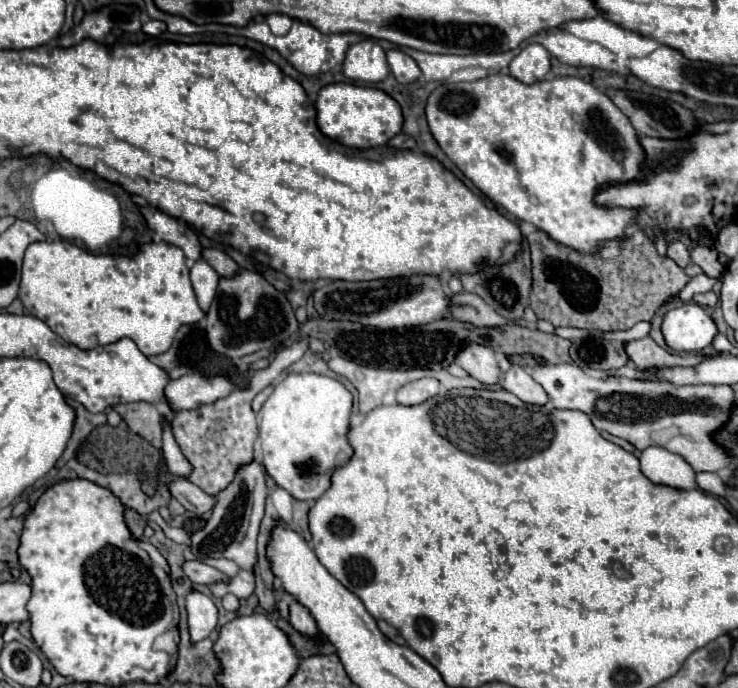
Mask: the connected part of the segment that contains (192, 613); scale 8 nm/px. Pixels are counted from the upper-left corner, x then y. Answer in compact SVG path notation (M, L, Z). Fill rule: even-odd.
M193 588L185 598L185 608L189 616L191 642L209 638L217 626L217 606L213 604L213 600Z

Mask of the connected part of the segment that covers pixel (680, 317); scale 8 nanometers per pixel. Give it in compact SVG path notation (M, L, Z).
M689 302L669 310L663 318L665 342L677 352L703 352L713 344L717 326L703 306Z

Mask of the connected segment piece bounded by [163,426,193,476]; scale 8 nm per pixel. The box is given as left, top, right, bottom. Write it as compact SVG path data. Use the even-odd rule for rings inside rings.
M163 426L165 432L163 432L163 456L165 456L165 462L169 466L169 472L173 476L189 476L193 472L193 466L189 464L189 460L185 460L179 444L175 442L173 438L173 432L169 426Z

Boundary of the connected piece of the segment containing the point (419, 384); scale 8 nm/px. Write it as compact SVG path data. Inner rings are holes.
M421 378L421 380L413 380L405 384L397 392L397 402L405 406L413 406L413 404L421 404L433 398L437 392L439 392L439 382L435 378Z

